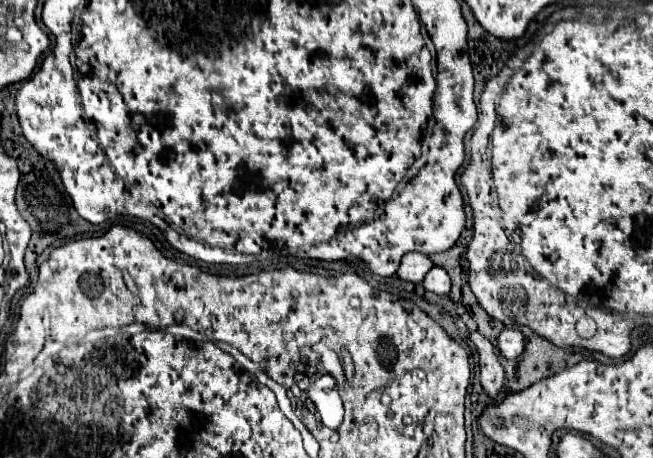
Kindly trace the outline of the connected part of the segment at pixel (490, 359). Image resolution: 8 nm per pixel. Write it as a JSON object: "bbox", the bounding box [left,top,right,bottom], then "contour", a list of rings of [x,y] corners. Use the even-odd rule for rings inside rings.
{"bbox":[470,332,504,398],"contour":[[[470,332],[470,342],[476,346],[478,350],[478,358],[480,358],[480,382],[484,386],[484,392],[490,398],[498,398],[502,386],[504,386],[504,368],[498,362],[496,350],[490,344],[488,338],[484,338],[478,332]]]}

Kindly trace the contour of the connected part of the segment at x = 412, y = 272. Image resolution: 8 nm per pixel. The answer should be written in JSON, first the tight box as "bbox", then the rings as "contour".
{"bbox":[396,252,432,284],"contour":[[[408,252],[404,256],[404,260],[400,262],[400,268],[396,270],[396,276],[400,280],[418,284],[424,280],[426,272],[432,268],[432,262],[428,260],[428,256],[422,256],[420,252]]]}

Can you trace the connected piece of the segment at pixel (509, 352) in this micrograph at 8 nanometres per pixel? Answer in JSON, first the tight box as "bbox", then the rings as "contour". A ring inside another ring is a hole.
{"bbox":[498,330,524,360],"contour":[[[504,330],[498,336],[498,348],[504,358],[512,360],[512,358],[520,356],[520,352],[524,350],[524,336],[518,330]]]}

